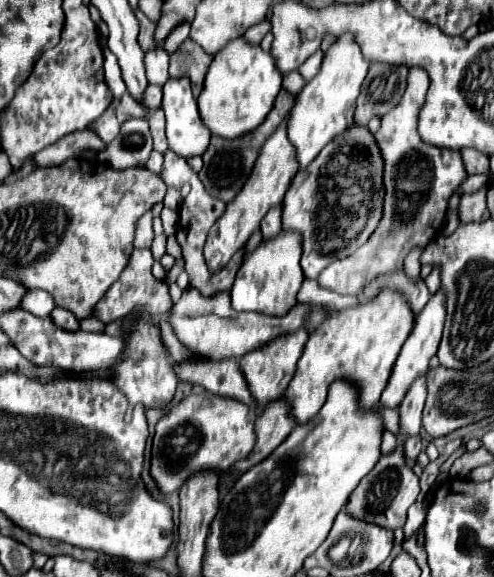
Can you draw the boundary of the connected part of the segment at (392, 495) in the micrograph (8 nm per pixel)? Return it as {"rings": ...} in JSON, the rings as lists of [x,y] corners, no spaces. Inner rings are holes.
{"rings":[[[395,451],[391,455],[383,455],[381,461],[373,467],[373,471],[351,493],[347,513],[353,513],[353,517],[361,517],[361,521],[369,521],[387,529],[397,529],[405,525],[407,509],[415,503],[417,495],[419,495],[419,477],[413,473],[409,465],[403,463],[401,451]]]}

